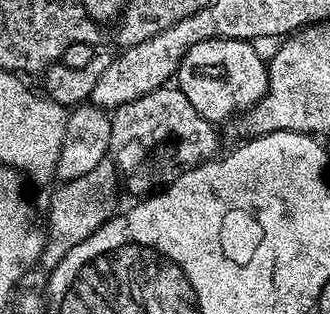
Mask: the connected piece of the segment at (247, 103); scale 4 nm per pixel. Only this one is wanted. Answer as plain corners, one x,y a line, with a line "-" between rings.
212,38
195,44
183,56
175,75
176,85
208,122
221,124
233,110
244,112
264,96
269,87
267,62
253,46
244,38

